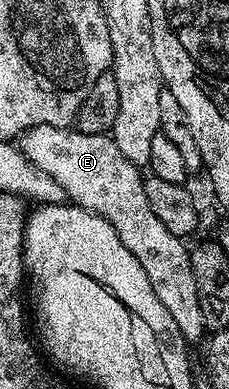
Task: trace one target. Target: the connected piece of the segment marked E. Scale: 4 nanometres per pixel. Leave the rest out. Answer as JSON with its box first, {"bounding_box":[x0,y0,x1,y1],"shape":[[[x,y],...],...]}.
{"bounding_box":[16,126,208,342],"shape":[[[36,126],[17,137],[16,145],[32,163],[60,182],[69,199],[79,208],[86,208],[104,218],[120,234],[120,242],[136,254],[136,262],[144,266],[156,298],[164,310],[172,314],[172,322],[187,342],[194,342],[208,330],[204,326],[204,313],[200,311],[200,298],[196,294],[196,278],[192,278],[190,248],[183,237],[174,236],[160,218],[156,218],[148,194],[144,194],[144,176],[139,165],[128,162],[109,135],[84,134],[70,128]]]}

